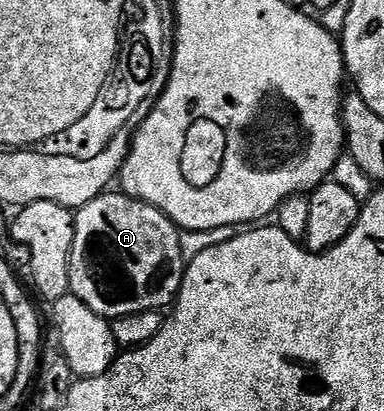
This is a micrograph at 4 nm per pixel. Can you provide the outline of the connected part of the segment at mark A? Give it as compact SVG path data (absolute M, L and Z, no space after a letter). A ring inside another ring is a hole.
M111 189L74 212L75 232L69 257L70 294L76 295L93 313L110 321L129 313L163 311L179 297L185 262L181 253L180 228L153 205Z

